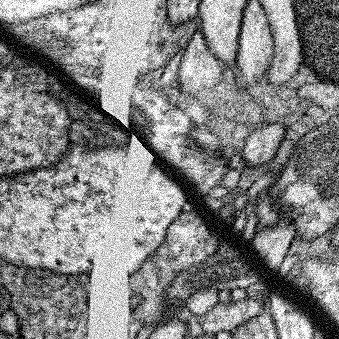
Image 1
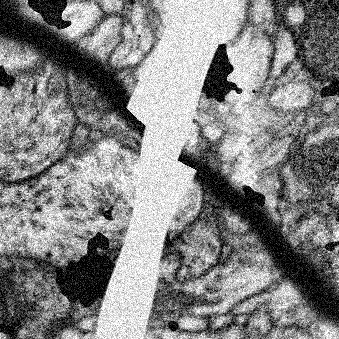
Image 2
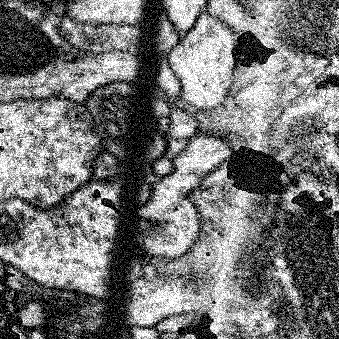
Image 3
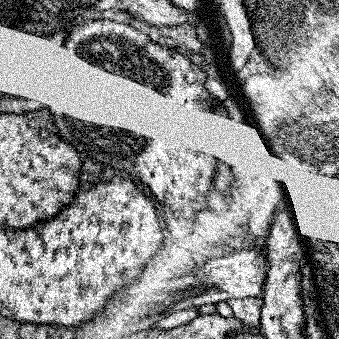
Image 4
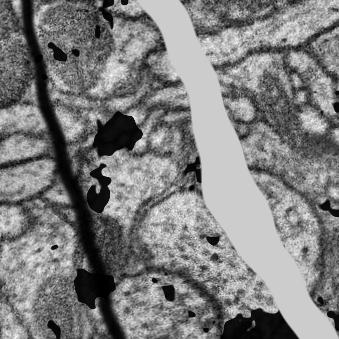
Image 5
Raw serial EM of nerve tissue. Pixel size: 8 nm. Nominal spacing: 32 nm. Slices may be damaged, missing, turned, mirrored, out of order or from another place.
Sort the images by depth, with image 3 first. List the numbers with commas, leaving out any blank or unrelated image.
3, 2, 4, 1, 5

